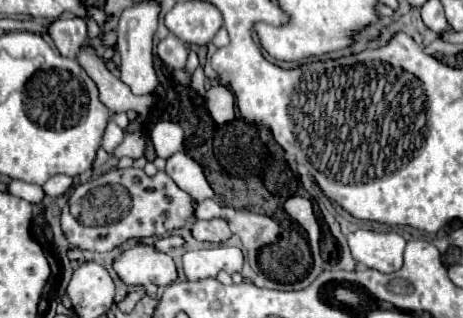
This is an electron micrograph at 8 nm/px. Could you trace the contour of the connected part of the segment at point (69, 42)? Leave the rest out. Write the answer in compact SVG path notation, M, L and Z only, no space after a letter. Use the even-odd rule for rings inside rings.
M79 17L53 19L49 25L45 25L45 29L63 57L75 59L79 49L87 41L87 27L85 27L85 21Z

